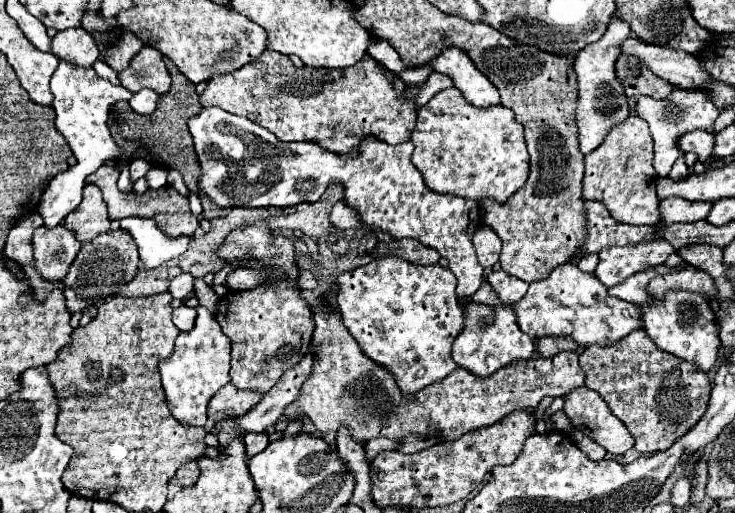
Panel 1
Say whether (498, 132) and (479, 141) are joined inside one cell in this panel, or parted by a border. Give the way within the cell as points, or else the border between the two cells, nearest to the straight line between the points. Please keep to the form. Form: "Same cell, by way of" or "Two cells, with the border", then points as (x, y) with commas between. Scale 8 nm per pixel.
Same cell, by way of (480, 133)

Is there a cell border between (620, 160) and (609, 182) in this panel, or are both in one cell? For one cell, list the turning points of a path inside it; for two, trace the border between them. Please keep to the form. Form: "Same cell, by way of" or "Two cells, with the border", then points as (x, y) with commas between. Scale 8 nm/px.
Same cell, by way of (613, 170)

